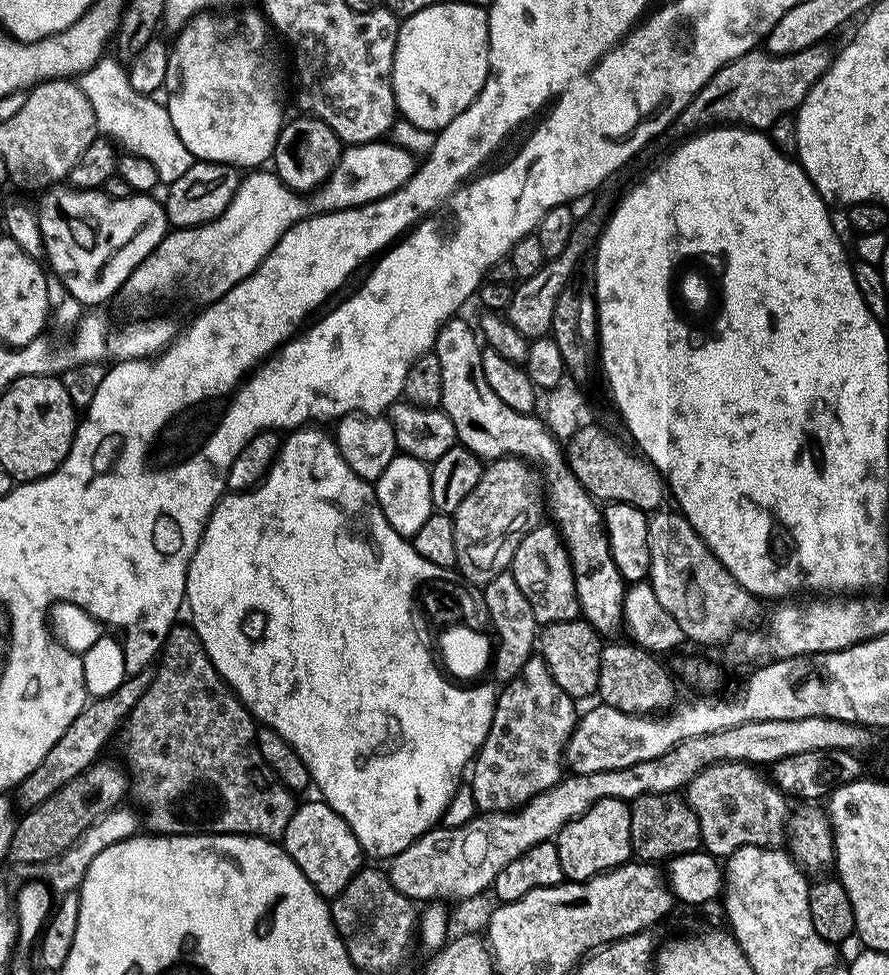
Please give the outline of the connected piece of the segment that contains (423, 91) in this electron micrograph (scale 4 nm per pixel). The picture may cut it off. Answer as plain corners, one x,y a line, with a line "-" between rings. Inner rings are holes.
437,2
434,6
426,6
426,10
418,10
412,16
403,17
400,25
400,33
398,34
398,42
394,50
394,70
392,71
392,85
394,86
394,98
396,99
397,113
403,119
409,120
414,126
418,126
427,132
439,132
441,128
450,126
450,122
454,122
454,118
458,118
458,114
462,114
462,110
466,110
478,98
478,94
482,90
482,86
488,83
488,13
482,7
476,4
444,4

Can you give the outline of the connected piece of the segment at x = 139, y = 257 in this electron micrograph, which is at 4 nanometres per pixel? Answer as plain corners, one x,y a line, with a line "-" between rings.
52,186
43,193
38,203
44,256
51,275
58,277
83,306
100,306
103,300
119,293
130,274
156,249
158,242
170,231
164,205
152,194
133,194
130,198
110,199
102,190

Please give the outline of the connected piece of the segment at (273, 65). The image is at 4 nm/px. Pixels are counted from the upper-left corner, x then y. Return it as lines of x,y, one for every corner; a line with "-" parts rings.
259,11
256,12
244,12
240,16
240,20
238,17
232,16
236,14
201,12
187,26
180,29
175,37
176,45
174,43
171,45
163,87
163,91
168,92
166,107
170,114
170,122
174,122
174,130
178,130
178,138
182,138
186,150
190,150
190,154
197,161
208,160
211,164
230,164
240,170
256,170
271,161
272,151
278,142
278,134
286,123
286,115
284,116
284,100
280,97
280,60
276,57
275,46
272,45
274,32
267,19

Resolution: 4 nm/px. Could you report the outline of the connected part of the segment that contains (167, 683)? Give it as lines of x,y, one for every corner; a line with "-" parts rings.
199,643
176,644
172,649
170,648
167,649
167,652
169,651
168,657
160,664
160,673
158,670
153,675
152,683
145,690
144,696
126,717
126,726
128,724
128,764
126,763
126,768
131,773
130,792
131,795
136,795
137,802
135,801
135,803
146,813
147,827
149,824
152,827
151,831
156,834
188,834
195,829
200,834
209,832
212,834
255,834
265,838
283,837
286,822
290,822
290,818
297,810
297,801
276,800
271,804
268,800
244,800
244,796
252,796
259,790
260,768
262,772
265,767
258,743
258,727
256,728
255,722
252,721
253,713
237,699
232,689
216,675
215,668
211,666
196,668
196,664
205,663
206,660
205,653

